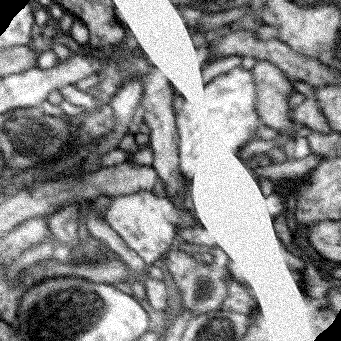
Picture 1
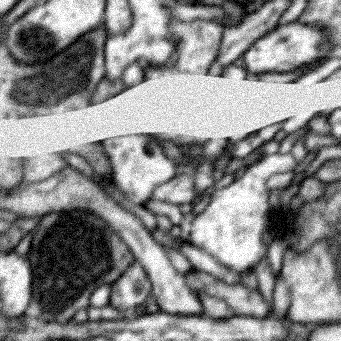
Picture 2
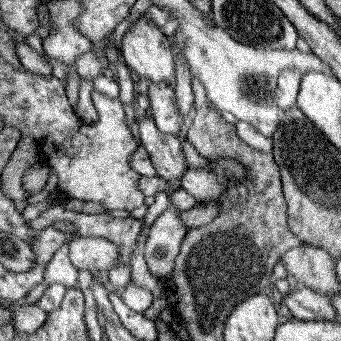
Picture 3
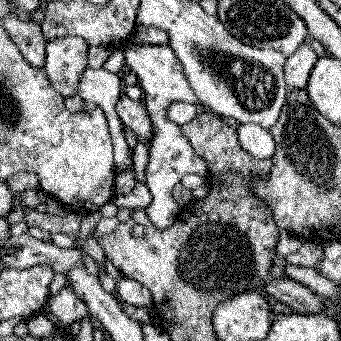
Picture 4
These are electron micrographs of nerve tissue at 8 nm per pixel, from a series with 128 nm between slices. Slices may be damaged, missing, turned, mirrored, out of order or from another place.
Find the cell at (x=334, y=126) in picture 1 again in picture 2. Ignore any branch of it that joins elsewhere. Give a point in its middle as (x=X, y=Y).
(x=331, y=170)

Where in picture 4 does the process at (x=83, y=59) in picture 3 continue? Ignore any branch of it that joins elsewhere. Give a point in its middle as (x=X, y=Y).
(x=98, y=56)

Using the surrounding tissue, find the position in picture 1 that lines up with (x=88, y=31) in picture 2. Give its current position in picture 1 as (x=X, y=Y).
(x=128, y=302)

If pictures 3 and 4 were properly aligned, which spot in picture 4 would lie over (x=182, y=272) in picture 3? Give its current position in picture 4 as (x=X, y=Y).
(x=178, y=274)

